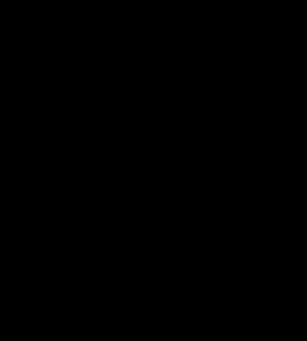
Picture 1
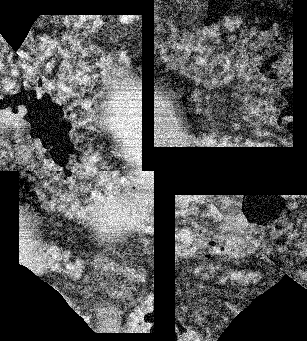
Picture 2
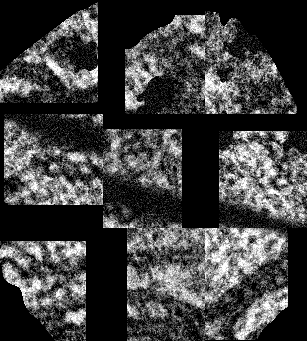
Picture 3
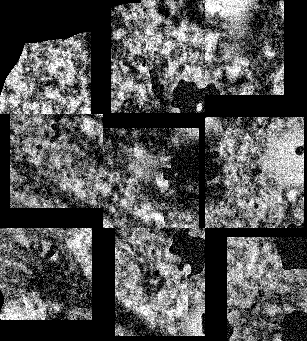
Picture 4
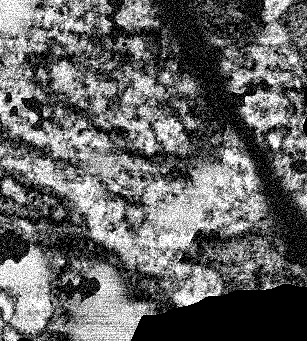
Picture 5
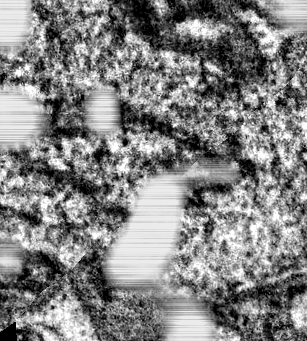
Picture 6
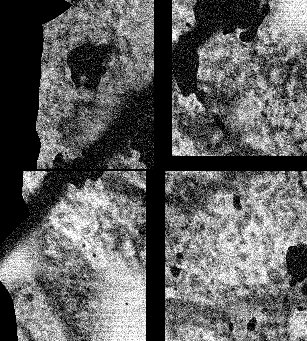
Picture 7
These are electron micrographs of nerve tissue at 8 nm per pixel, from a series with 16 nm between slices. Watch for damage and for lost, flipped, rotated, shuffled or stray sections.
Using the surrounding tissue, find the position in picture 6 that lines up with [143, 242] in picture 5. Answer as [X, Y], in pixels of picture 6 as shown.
[173, 267]

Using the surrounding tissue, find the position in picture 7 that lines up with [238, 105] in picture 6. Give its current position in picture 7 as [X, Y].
[230, 40]

